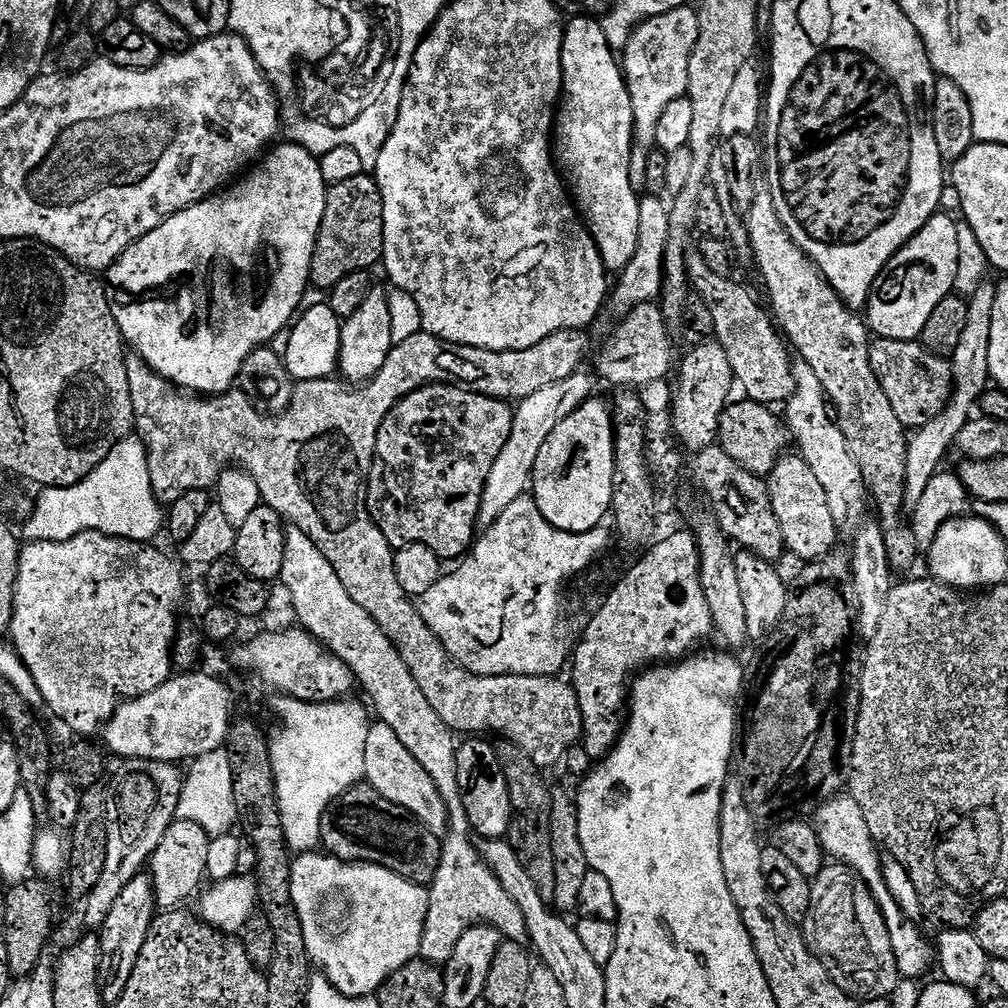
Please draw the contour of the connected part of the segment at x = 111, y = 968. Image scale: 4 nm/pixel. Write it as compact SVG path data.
M151 875L135 876L114 898L114 906L106 914L106 922L98 930L100 942L100 978L102 981L102 999L105 1005L115 1005L117 998L126 988L130 974L134 974L134 966L138 962L138 954L146 942L152 922L157 915L156 892L152 889Z

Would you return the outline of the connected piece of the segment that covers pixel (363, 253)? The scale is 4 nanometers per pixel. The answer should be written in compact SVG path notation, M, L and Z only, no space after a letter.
M365 174L358 178L349 178L347 182L340 182L329 187L327 192L326 209L322 214L320 229L316 235L316 245L312 255L312 275L310 284L313 288L330 290L346 278L346 274L354 274L381 263L384 255L384 215L382 214L382 194L375 179Z

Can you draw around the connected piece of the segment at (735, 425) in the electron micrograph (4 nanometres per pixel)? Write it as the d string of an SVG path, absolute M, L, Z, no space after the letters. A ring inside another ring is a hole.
M740 398L740 401L729 403L720 416L720 426L718 429L718 446L726 450L738 466L742 466L746 471L753 472L755 476L766 478L774 470L774 466L780 461L781 456L785 455L790 448L790 433L787 423L775 416L773 409L767 404L759 404L756 400Z

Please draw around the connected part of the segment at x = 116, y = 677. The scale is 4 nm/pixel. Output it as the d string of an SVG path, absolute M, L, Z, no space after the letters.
M83 532L66 542L46 542L34 540L25 543L20 549L18 574L16 575L16 589L12 599L12 621L7 635L16 650L20 661L30 670L34 682L40 691L39 699L80 738L92 738L103 729L112 719L112 713L126 700L133 700L139 696L150 694L154 689L161 688L173 675L172 642L178 631L176 615L184 604L184 576L180 573L181 565L175 559L171 560L164 552L152 548L151 543L142 540L127 540L117 536L107 536L101 532Z

